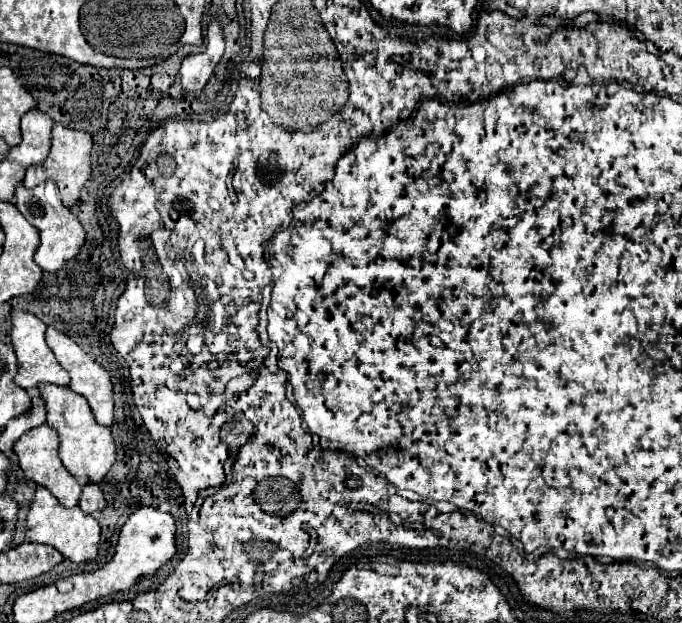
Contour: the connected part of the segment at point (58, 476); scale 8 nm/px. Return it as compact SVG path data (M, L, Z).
M42 424L38 428L28 430L14 444L14 452L20 458L20 468L22 468L26 480L36 482L38 486L46 486L52 492L52 496L56 496L68 508L78 504L78 496L80 496L82 486L76 482L76 478L72 478L72 474L64 468L64 464L58 458L58 434L56 434L56 430L52 430L48 424Z

